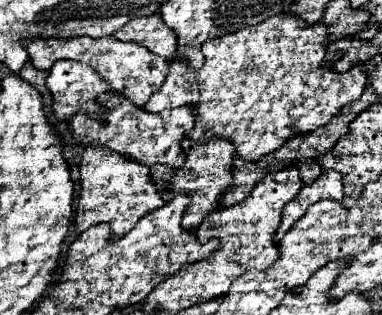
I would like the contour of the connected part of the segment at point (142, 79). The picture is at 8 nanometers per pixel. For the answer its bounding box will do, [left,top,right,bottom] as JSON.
[26,37,168,107]

